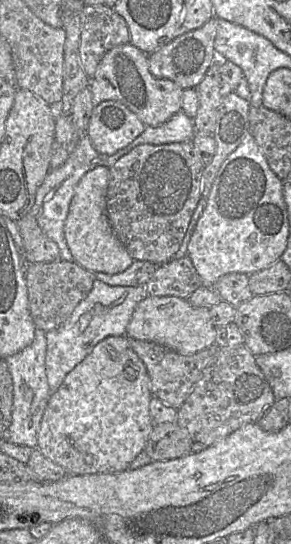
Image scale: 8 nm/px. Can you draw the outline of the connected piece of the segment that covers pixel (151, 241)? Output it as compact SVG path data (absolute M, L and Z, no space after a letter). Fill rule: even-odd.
M193 141L142 144L109 168L108 219L134 260L160 266L174 259L201 198L204 168Z

